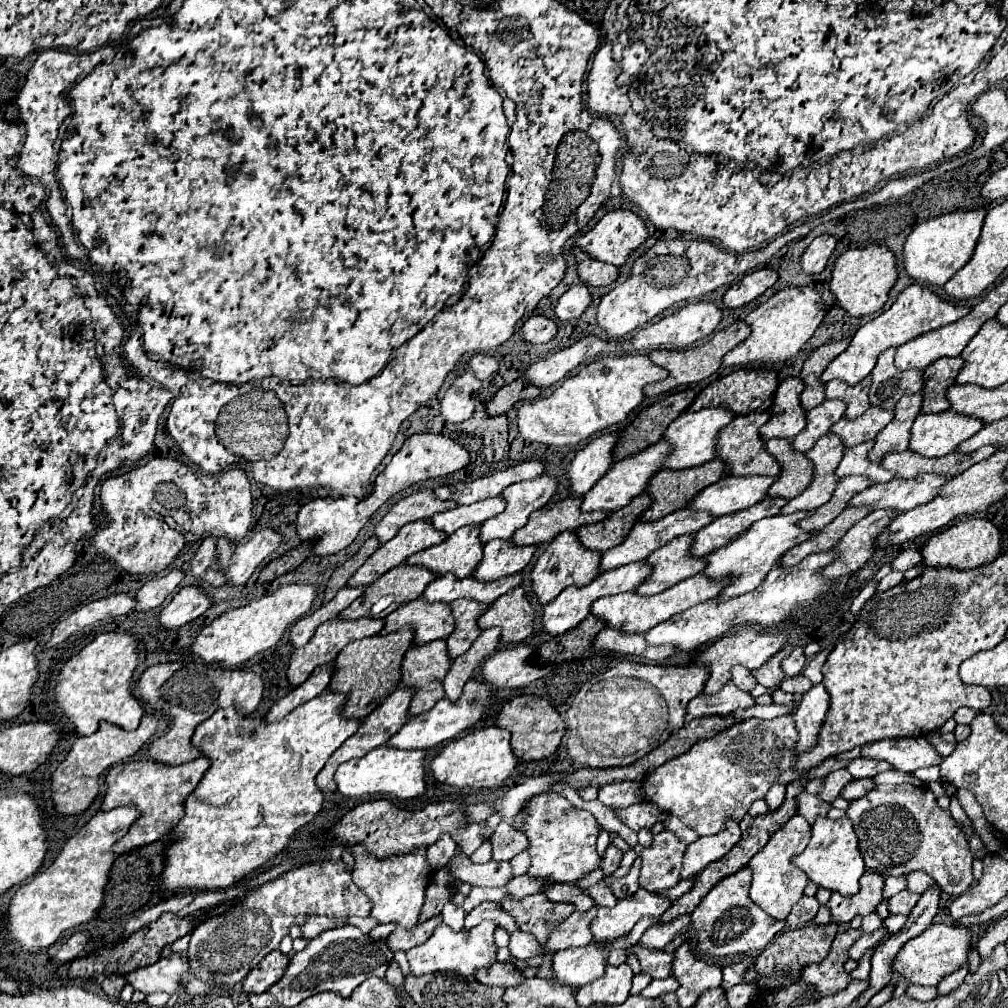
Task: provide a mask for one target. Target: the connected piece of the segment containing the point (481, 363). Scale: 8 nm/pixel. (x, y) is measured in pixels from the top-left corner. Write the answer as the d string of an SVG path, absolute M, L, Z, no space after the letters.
M476 353L474 357L470 357L468 365L480 381L486 379L488 375L492 375L498 369L498 361L492 355L484 355L484 353Z

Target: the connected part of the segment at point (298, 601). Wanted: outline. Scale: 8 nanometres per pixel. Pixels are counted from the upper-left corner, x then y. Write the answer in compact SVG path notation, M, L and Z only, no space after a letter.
M284 585L274 593L268 593L262 599L248 603L246 607L226 611L198 633L192 643L192 653L198 655L204 663L218 665L222 669L240 665L252 655L274 647L280 637L290 629L290 625L294 625L304 613L308 613L314 597L314 585Z

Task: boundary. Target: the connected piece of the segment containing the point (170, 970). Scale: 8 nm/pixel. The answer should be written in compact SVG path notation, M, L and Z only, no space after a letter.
M172 955L170 959L158 959L158 963L150 967L140 967L126 975L126 981L142 991L142 993L154 993L154 991L168 991L174 993L180 979L186 975L186 963Z

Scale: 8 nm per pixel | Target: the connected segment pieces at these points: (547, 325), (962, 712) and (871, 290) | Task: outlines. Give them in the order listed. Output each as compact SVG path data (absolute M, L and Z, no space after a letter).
M532 315L524 321L520 333L528 343L548 343L556 335L556 323L544 315Z
M964 707L964 709L958 709L956 713L954 713L954 721L956 723L964 723L964 725L970 725L974 719L976 719L976 711L974 709L970 709L970 707Z
M870 245L870 247L860 247L860 249L848 249L842 253L832 267L832 277L830 277L830 293L834 295L836 303L846 309L848 315L852 317L864 317L868 313L880 311L882 305L888 299L888 291L896 283L896 261L890 249L882 245Z

